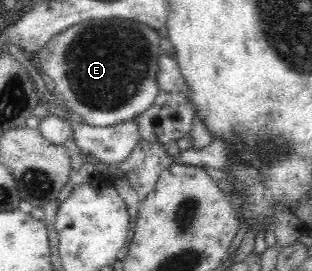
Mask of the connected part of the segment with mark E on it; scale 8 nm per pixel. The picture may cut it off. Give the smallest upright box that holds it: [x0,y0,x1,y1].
[35,18,162,126]

